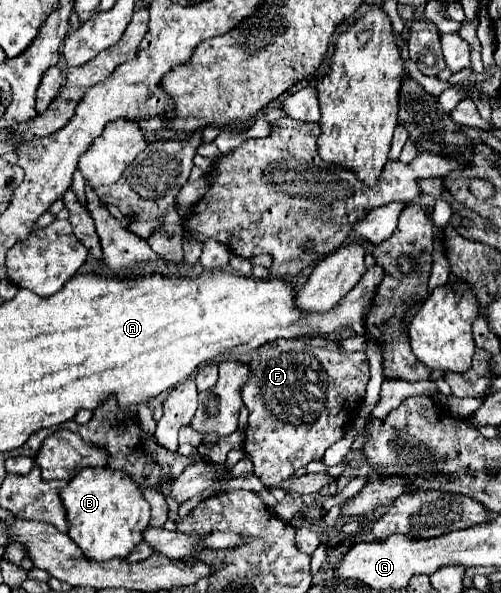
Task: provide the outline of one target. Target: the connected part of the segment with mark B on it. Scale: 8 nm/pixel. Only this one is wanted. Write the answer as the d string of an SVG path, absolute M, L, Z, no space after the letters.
M87 467L79 471L75 479L61 489L61 501L67 511L69 531L67 535L77 543L85 559L89 561L109 561L115 557L129 557L129 553L143 541L143 531L149 527L149 503L143 499L141 489L123 475L123 471L113 471L109 467Z

